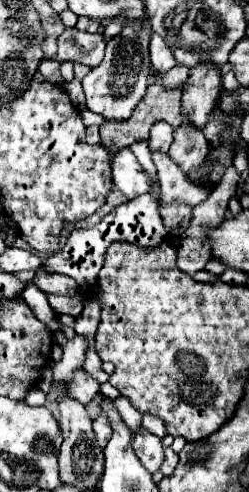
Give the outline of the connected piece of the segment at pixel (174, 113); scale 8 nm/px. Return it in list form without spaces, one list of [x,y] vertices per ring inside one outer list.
[[[151,83],[147,89],[147,95],[143,97],[143,101],[135,107],[133,115],[129,121],[121,121],[121,123],[113,123],[113,121],[105,121],[101,125],[101,145],[111,153],[111,157],[117,153],[117,149],[125,149],[131,147],[135,141],[147,141],[149,139],[149,131],[151,125],[165,121],[169,123],[173,129],[177,129],[183,121],[181,117],[181,89],[173,89],[167,91],[163,89],[159,83]]]

